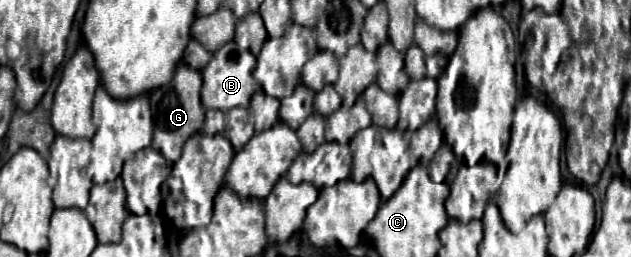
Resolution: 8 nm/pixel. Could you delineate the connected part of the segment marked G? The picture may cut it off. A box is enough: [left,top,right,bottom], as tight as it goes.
[150,64,204,162]

